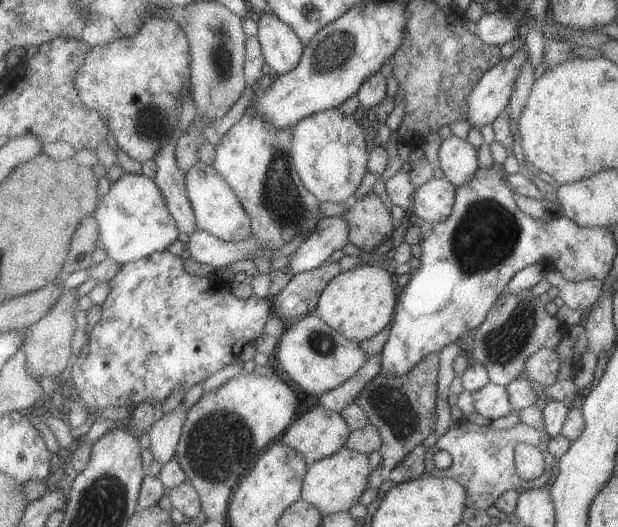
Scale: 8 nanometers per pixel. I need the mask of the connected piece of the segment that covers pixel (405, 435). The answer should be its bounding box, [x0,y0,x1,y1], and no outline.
[357,354,441,471]

